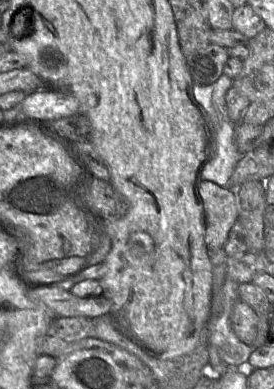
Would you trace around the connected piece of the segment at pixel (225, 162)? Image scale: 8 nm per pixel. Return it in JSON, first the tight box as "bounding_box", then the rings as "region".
{"bounding_box":[192,75,242,187],"region":[[[221,75],[220,78],[213,84],[208,86],[193,85],[192,94],[196,102],[201,106],[205,112],[205,118],[208,125],[206,125],[207,146],[211,144],[210,152],[206,155],[206,160],[201,170],[201,181],[211,181],[222,187],[230,187],[230,178],[235,169],[236,164],[241,159],[242,154],[239,152],[235,143],[235,129],[236,125],[228,117],[225,95],[227,91],[233,87],[232,79],[226,75]]]}

